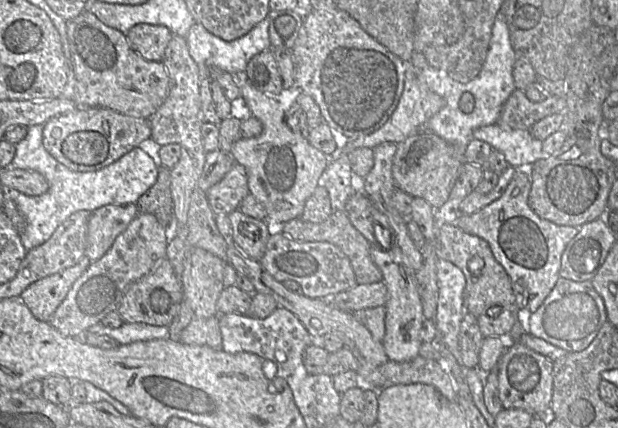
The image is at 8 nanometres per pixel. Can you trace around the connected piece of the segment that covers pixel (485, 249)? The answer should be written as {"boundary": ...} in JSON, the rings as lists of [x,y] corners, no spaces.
{"boundary":[[[445,224],[437,228],[437,257],[451,262],[464,274],[466,312],[477,318],[492,306],[516,308],[509,276],[496,261],[489,244],[484,239],[465,233],[456,225]]]}

